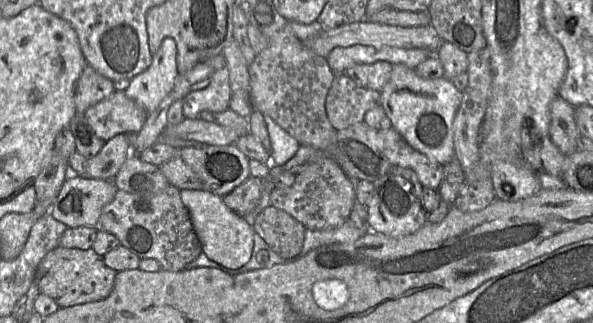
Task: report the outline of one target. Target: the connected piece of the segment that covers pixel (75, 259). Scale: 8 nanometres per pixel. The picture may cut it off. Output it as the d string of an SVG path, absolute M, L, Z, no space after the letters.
M57 246L39 263L35 283L40 293L52 298L60 307L95 302L105 299L114 287L117 271L109 268L92 248L64 248Z

